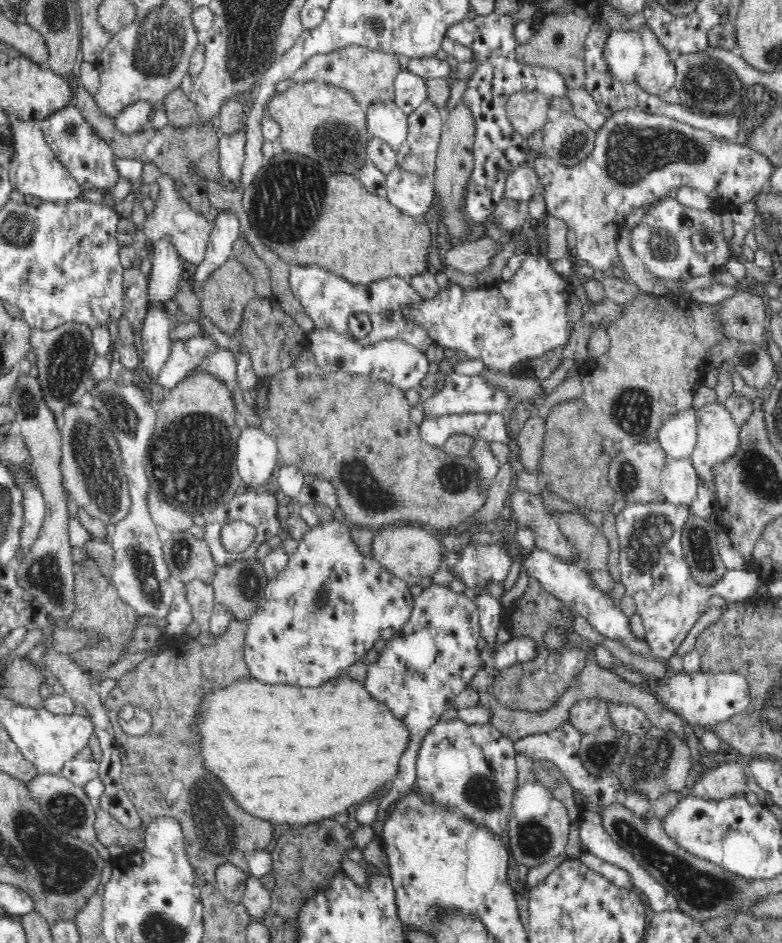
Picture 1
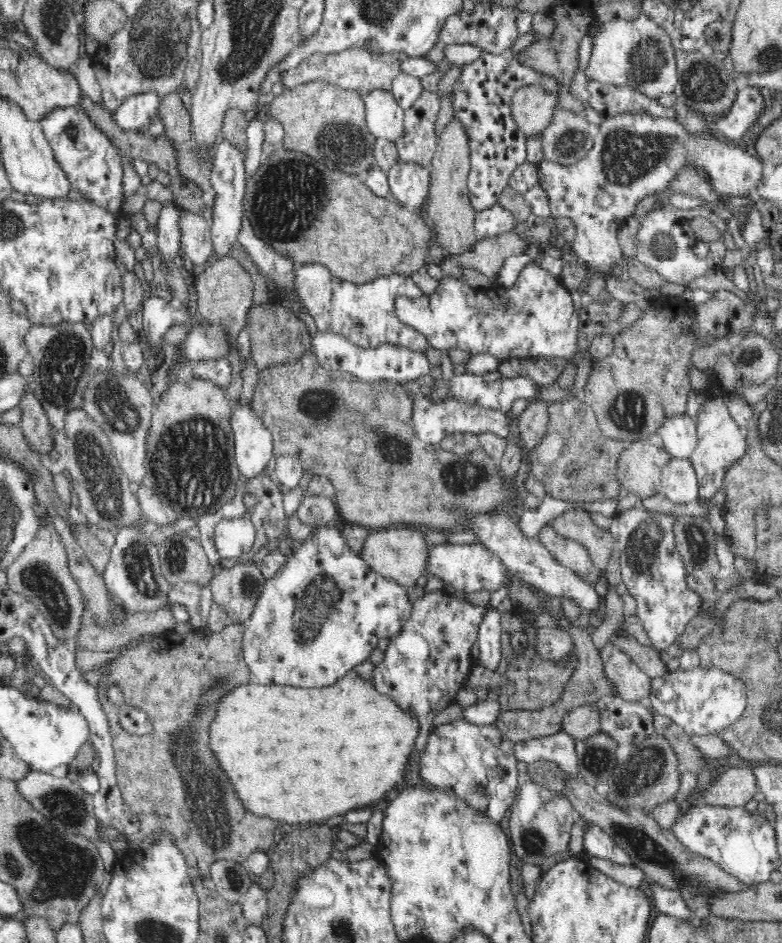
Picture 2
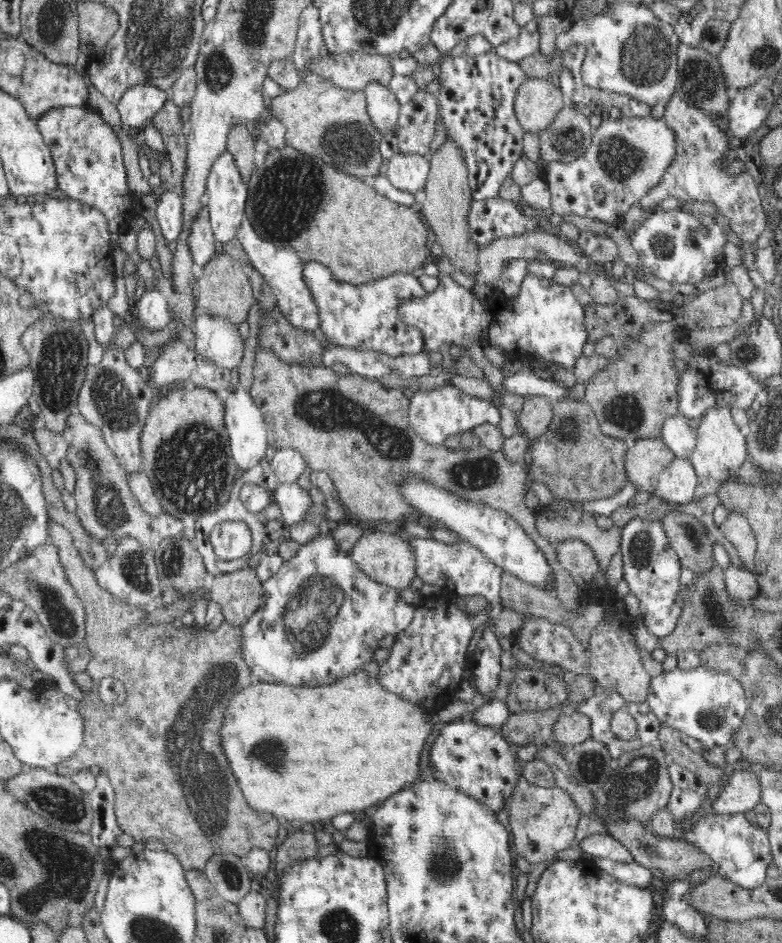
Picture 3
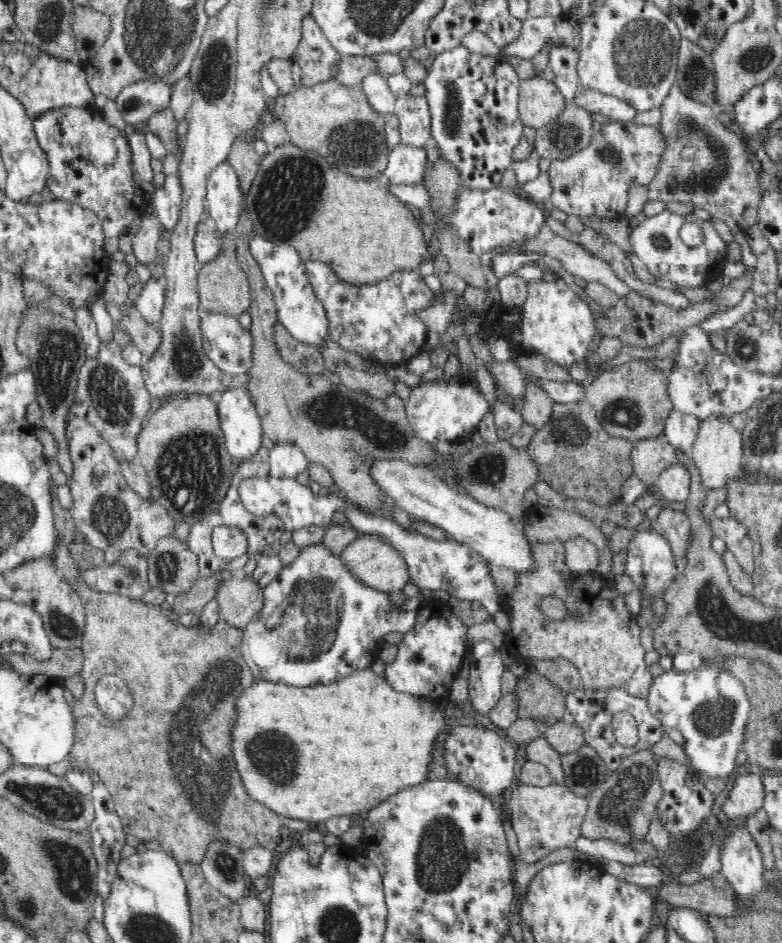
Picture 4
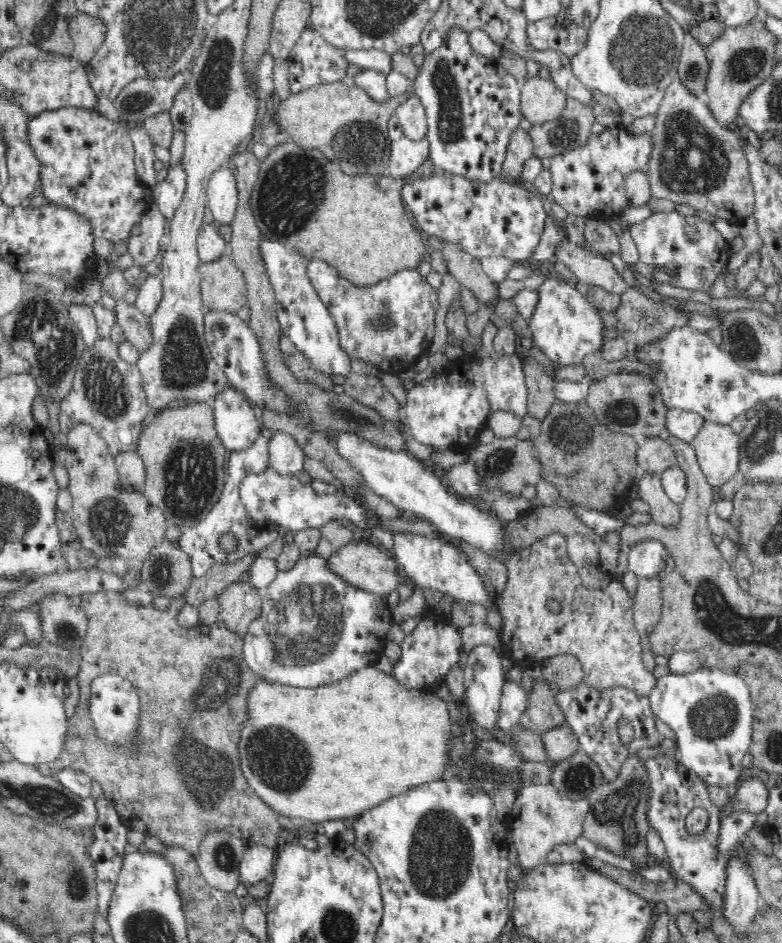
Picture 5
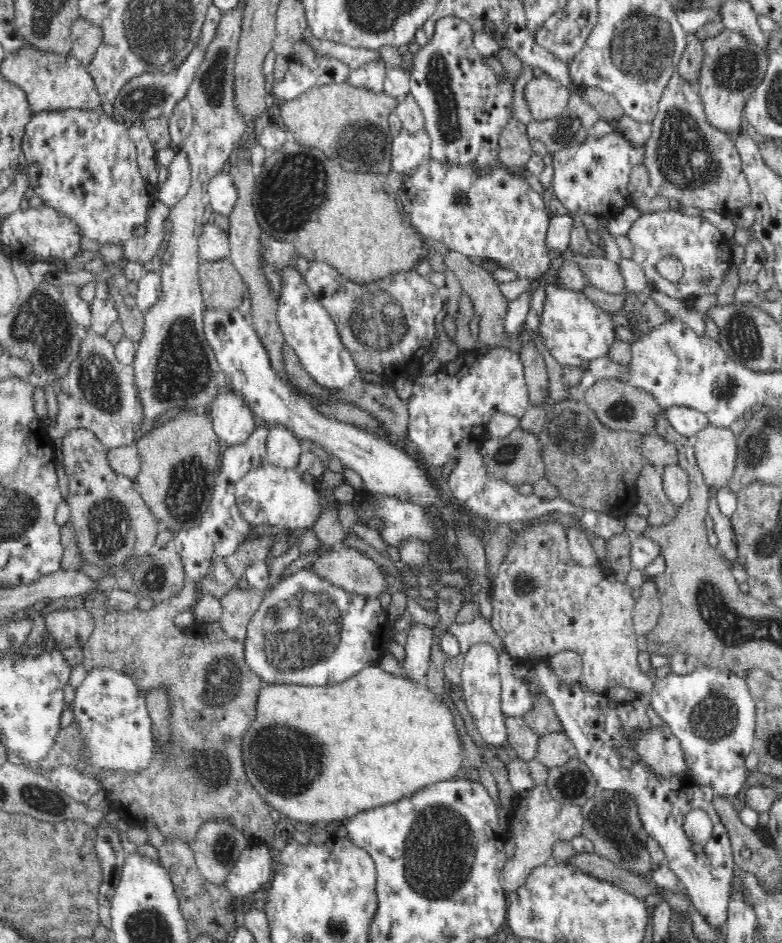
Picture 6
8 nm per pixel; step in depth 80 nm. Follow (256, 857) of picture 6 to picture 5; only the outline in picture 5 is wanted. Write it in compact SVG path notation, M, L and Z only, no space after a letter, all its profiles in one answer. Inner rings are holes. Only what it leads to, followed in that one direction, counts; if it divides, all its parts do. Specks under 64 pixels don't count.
M256 844L247 846L240 864L239 882L256 884L260 880L269 879L274 867L273 849Z

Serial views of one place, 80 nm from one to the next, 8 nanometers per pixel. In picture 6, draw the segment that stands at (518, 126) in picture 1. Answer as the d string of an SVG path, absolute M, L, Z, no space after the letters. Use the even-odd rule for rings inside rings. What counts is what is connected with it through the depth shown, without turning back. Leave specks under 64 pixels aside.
M550 76L534 77L523 88L532 120L558 118L569 104L570 90Z

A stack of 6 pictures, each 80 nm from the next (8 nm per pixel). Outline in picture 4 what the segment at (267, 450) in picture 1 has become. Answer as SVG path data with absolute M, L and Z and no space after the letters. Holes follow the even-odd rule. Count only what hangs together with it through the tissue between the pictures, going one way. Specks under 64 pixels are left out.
M233 385L222 393L222 399L216 402L223 440L231 457L236 462L251 459L262 448L263 427L255 402L248 390L239 385Z

